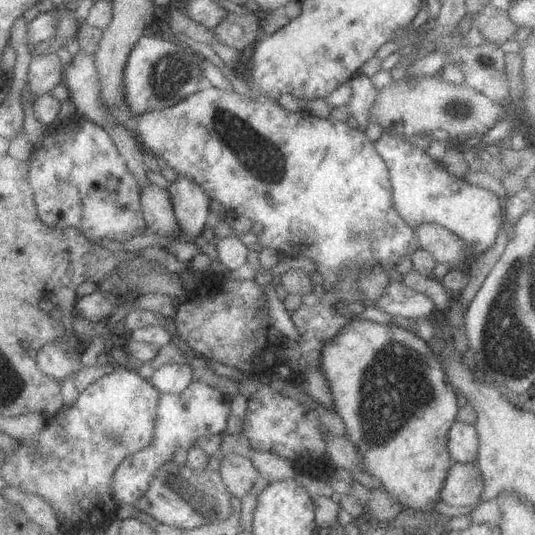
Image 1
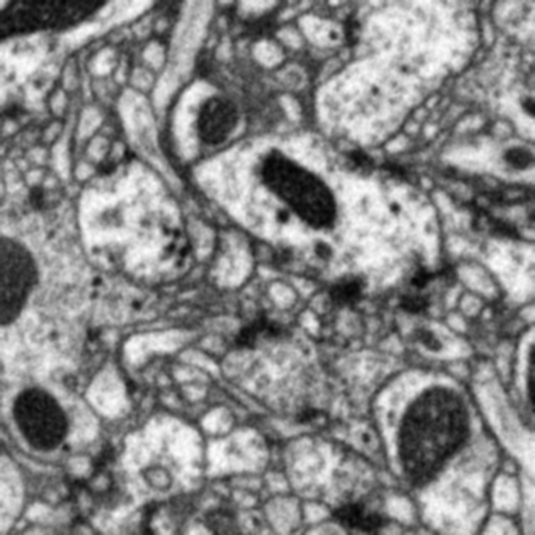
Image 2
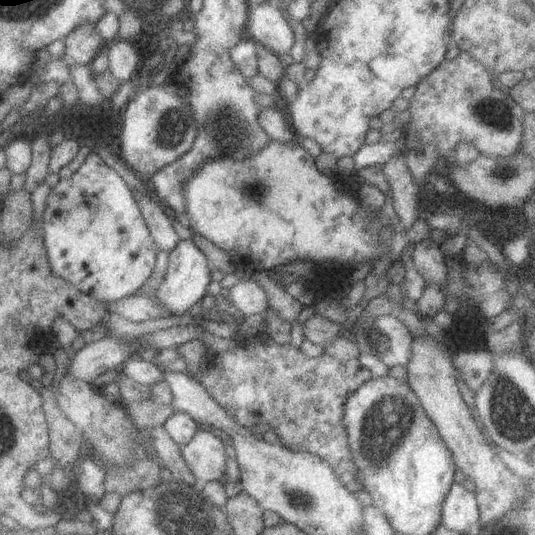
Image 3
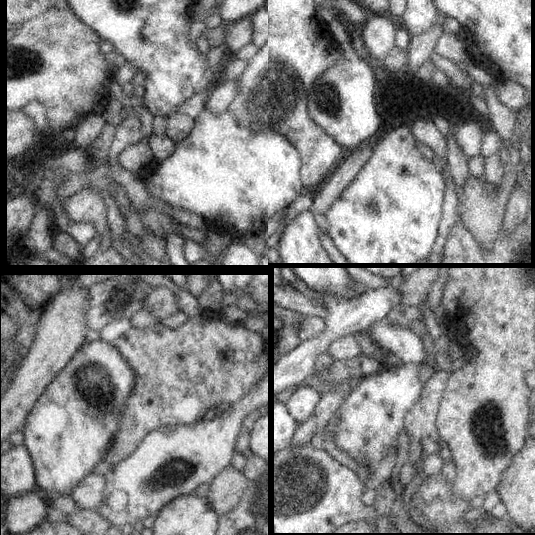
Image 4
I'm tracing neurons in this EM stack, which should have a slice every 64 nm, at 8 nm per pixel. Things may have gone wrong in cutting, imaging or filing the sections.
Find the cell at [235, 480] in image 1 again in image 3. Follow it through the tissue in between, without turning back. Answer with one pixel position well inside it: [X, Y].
[244, 516]

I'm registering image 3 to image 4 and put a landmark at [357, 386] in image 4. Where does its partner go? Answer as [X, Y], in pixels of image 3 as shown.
[131, 411]

